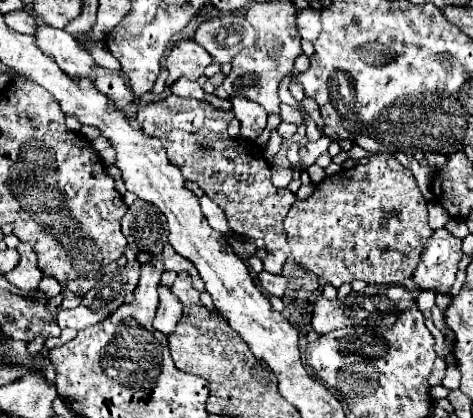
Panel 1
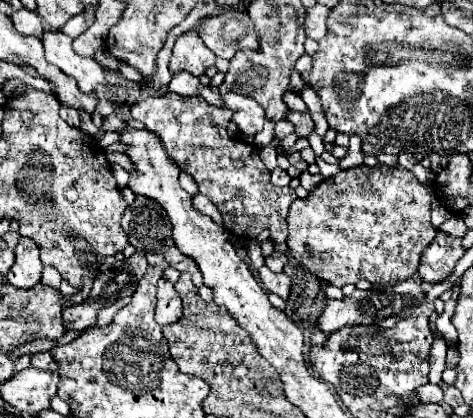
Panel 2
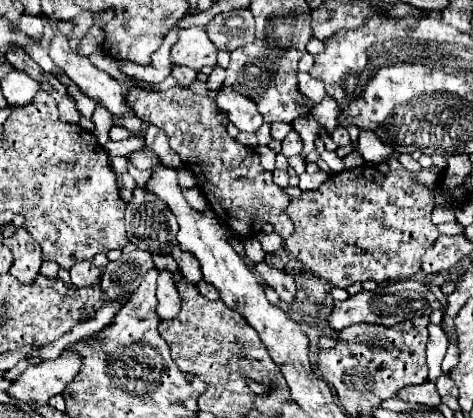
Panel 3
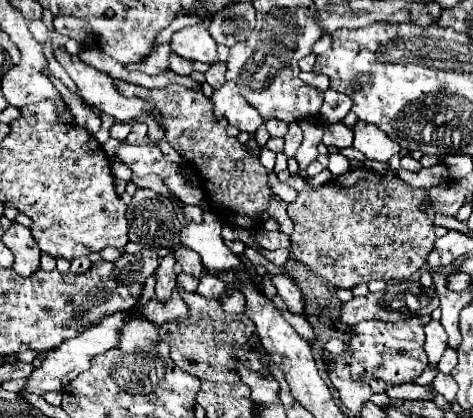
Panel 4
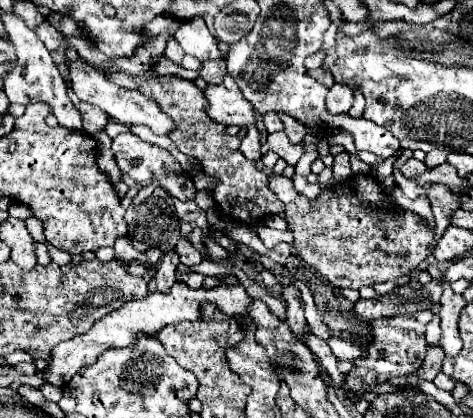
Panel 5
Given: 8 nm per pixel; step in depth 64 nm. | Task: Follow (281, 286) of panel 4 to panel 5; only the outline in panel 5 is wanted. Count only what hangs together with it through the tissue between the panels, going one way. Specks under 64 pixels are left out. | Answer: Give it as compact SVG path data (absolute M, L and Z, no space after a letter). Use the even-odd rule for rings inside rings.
M296 286L284 288L284 300L286 300L286 322L296 334L296 338L304 342L304 336L310 332L310 328L306 328L308 324L304 318L304 302L300 298L300 290Z

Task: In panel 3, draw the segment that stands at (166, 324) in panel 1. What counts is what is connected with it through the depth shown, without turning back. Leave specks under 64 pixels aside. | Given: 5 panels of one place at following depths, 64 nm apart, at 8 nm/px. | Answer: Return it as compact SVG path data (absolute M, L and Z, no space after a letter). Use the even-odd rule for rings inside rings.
M160 270L156 298L158 298L158 306L156 306L158 318L160 320L172 320L180 310L180 298L176 292L174 274L170 270Z

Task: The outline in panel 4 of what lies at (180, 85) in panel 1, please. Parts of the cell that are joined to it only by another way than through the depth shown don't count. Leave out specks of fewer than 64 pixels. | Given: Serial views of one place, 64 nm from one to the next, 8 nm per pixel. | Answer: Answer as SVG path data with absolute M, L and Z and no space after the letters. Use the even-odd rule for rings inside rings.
M174 50L170 52L170 70L174 70L176 74L190 74L192 68L188 64L188 60L184 60L180 54L176 54Z

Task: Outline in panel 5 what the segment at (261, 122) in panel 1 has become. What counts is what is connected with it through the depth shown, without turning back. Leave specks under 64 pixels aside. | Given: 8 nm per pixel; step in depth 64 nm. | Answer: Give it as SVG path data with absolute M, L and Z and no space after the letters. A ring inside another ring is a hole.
M226 74L222 84L208 84L204 88L204 96L208 100L208 116L220 124L236 124L248 126L254 124L254 110L252 104L242 96L236 80Z

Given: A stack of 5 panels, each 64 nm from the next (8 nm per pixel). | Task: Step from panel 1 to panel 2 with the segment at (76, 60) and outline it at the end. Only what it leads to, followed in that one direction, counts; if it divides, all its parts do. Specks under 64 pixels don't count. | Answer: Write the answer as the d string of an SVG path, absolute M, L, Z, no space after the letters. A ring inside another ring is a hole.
M44 32L42 44L46 60L58 66L64 74L72 76L82 92L94 92L96 86L108 84L106 72L90 56L80 56L72 48L72 38L62 32Z

